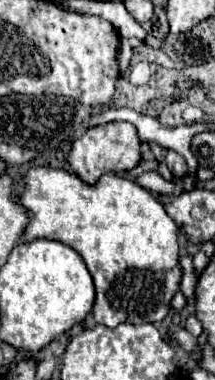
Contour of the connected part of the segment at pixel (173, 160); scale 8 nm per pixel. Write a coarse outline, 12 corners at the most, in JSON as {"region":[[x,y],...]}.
{"region":[[169,150],[165,156],[173,176],[181,178],[187,174],[183,156]]}

